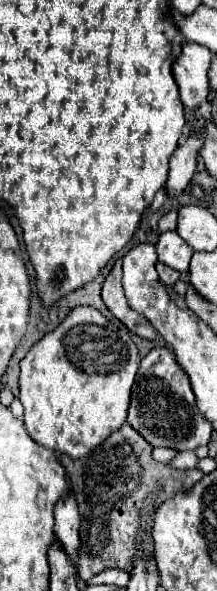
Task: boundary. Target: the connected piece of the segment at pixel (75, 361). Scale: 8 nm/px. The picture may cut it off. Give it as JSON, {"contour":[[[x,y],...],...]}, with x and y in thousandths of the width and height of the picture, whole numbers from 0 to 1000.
{"contour":[[[350,519],[313,530],[313,536],[240,560],[240,563],[212,563],[129,597],[120,604],[92,611],[92,679],[111,685],[111,716],[120,716],[120,726],[138,733],[138,739],[221,756],[221,760],[249,760],[249,763],[276,763],[276,766],[304,766],[323,773],[378,773],[396,766],[415,766],[433,756],[452,756],[461,750],[479,750],[525,729],[544,729],[571,716],[581,716],[581,702],[590,702],[590,682],[599,682],[599,655],[618,648],[618,638],[627,638],[627,628],[636,628],[636,591],[618,584],[618,577],[599,574],[599,560],[562,550],[562,547],[516,547],[498,543],[461,526],[442,526],[433,519]]]}

